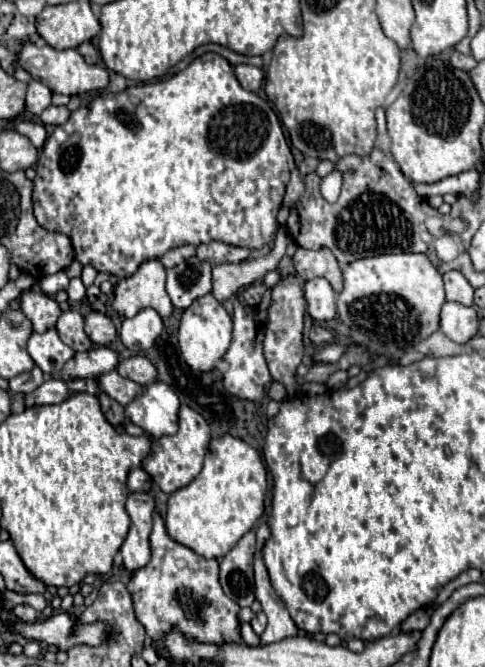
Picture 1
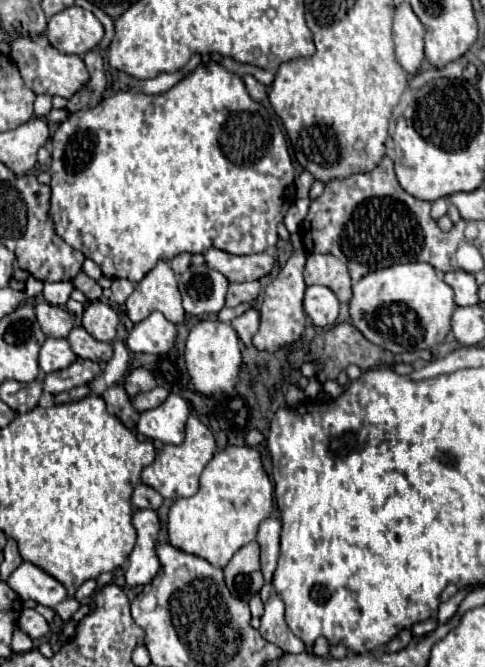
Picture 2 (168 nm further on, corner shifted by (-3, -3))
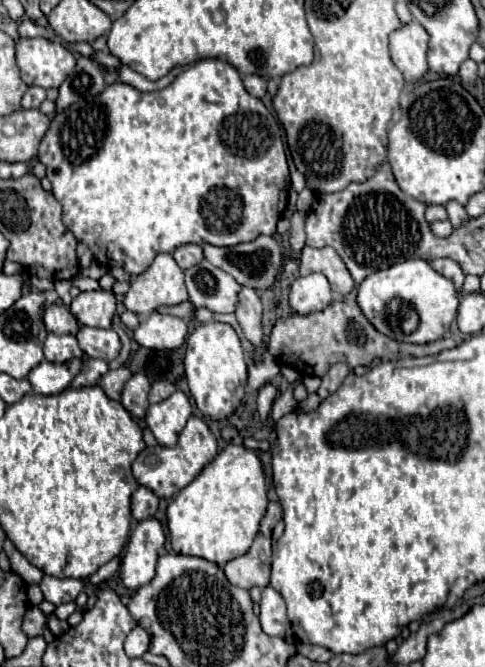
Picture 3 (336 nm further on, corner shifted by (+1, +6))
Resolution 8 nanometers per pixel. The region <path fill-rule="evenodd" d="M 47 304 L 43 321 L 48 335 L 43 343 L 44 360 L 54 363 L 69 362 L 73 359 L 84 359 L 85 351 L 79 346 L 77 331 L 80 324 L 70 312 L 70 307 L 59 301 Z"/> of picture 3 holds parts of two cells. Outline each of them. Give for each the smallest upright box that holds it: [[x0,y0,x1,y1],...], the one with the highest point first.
[[43,301,80,335],[43,333,85,363]]

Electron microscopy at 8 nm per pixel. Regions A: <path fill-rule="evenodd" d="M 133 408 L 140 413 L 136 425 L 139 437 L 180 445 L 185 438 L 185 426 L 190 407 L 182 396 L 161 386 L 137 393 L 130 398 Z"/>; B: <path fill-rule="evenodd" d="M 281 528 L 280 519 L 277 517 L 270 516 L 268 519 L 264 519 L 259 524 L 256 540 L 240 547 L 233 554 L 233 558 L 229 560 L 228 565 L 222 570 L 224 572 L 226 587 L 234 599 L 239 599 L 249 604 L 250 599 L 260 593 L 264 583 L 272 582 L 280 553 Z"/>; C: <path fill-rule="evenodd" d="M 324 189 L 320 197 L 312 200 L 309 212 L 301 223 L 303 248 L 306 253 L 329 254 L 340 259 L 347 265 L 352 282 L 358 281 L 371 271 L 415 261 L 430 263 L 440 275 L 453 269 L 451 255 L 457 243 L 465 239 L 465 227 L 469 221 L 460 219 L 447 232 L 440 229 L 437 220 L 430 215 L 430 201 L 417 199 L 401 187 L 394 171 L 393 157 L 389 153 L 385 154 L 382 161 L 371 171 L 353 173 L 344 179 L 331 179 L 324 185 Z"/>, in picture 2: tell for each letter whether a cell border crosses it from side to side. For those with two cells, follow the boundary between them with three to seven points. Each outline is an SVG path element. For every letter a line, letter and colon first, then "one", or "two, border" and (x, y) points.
A: two, border (170, 392), (156, 406), (143, 410), (140, 413)
B: two, border (256, 540), (259, 548), (259, 569), (264, 582)
C: one

